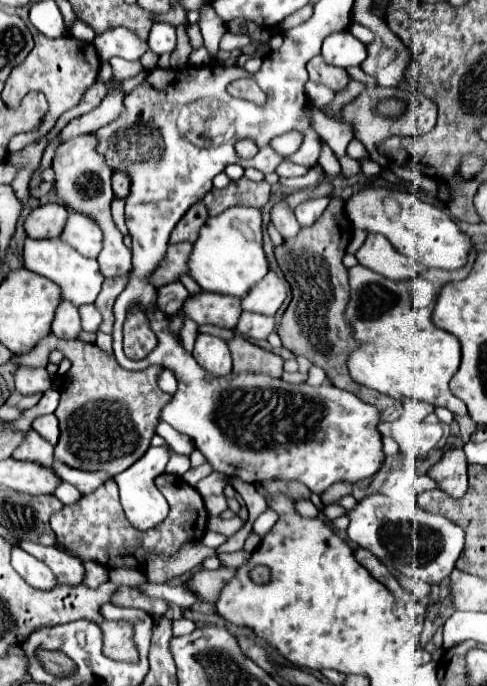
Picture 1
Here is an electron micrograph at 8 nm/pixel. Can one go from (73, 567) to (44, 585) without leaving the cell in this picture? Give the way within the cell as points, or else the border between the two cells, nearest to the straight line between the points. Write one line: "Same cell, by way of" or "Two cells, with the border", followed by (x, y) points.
Two cells, with the border (15, 544), (50, 567), (55, 573), (59, 584)

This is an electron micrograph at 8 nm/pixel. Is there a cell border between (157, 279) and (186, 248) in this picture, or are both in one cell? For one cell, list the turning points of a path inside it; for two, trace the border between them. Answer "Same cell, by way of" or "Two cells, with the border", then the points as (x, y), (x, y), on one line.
Same cell, by way of (175, 267)

